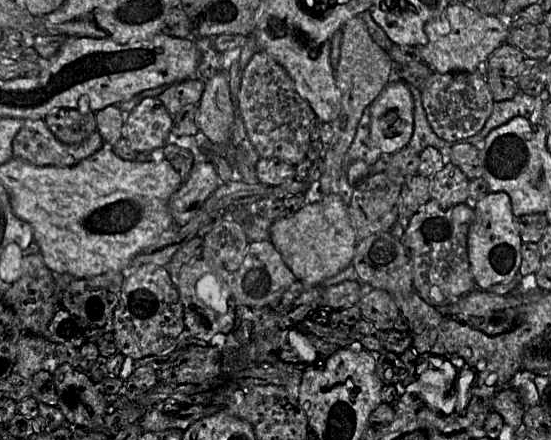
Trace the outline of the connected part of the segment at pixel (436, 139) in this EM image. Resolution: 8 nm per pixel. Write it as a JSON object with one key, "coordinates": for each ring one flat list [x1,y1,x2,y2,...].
{"coordinates":[[408,85,413,99,414,129,408,147,419,155,428,146,434,147,445,154,449,142,440,138,431,128,423,107,421,90]]}

